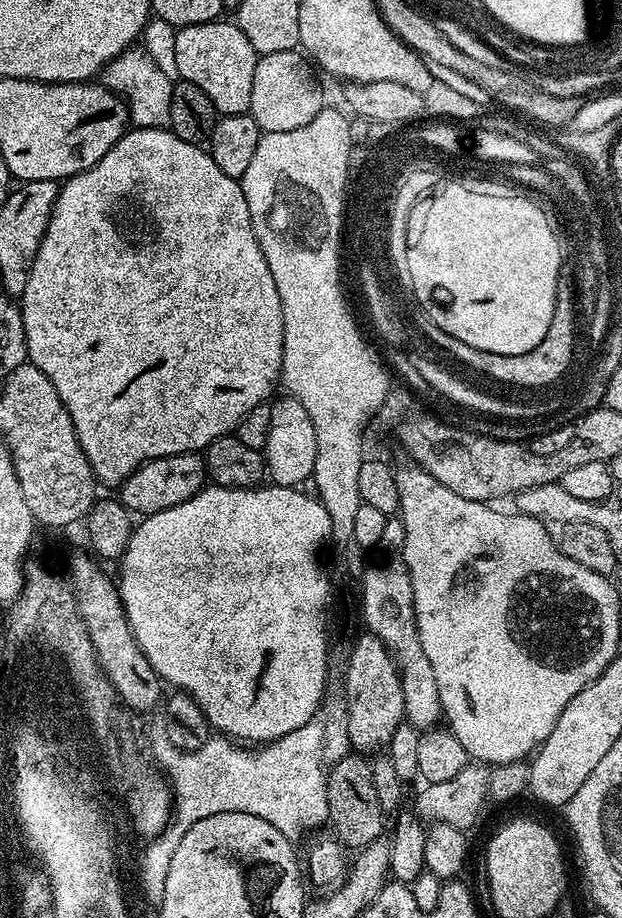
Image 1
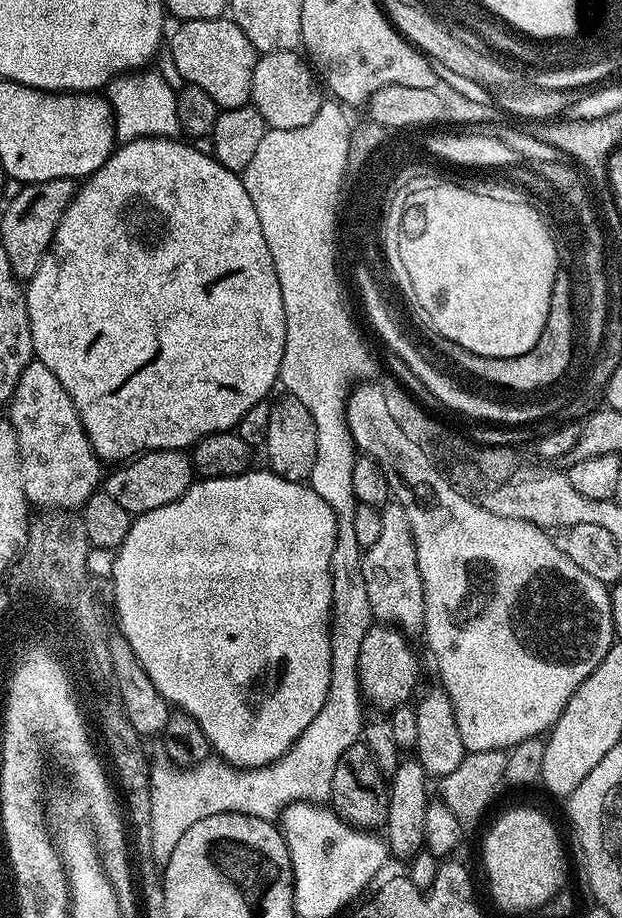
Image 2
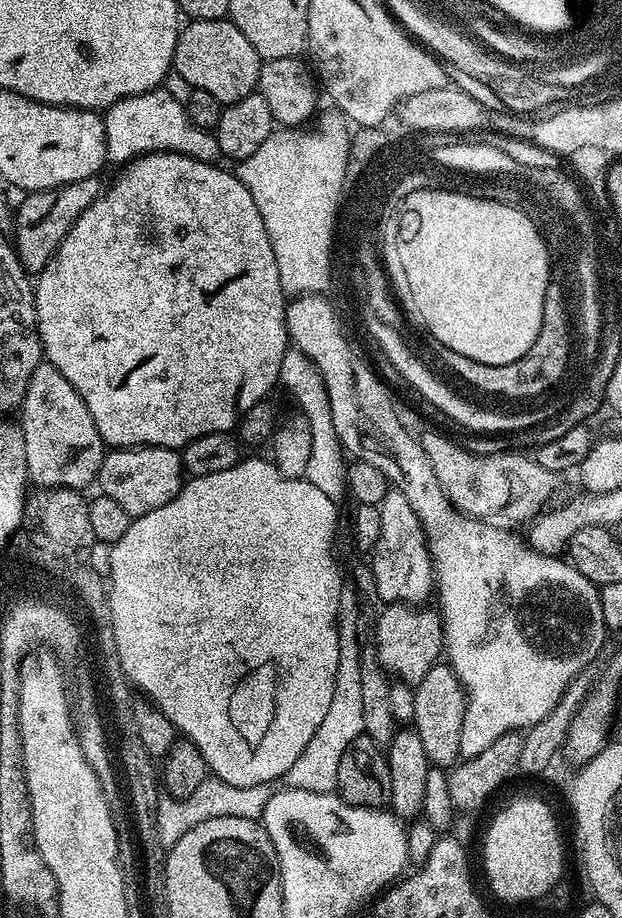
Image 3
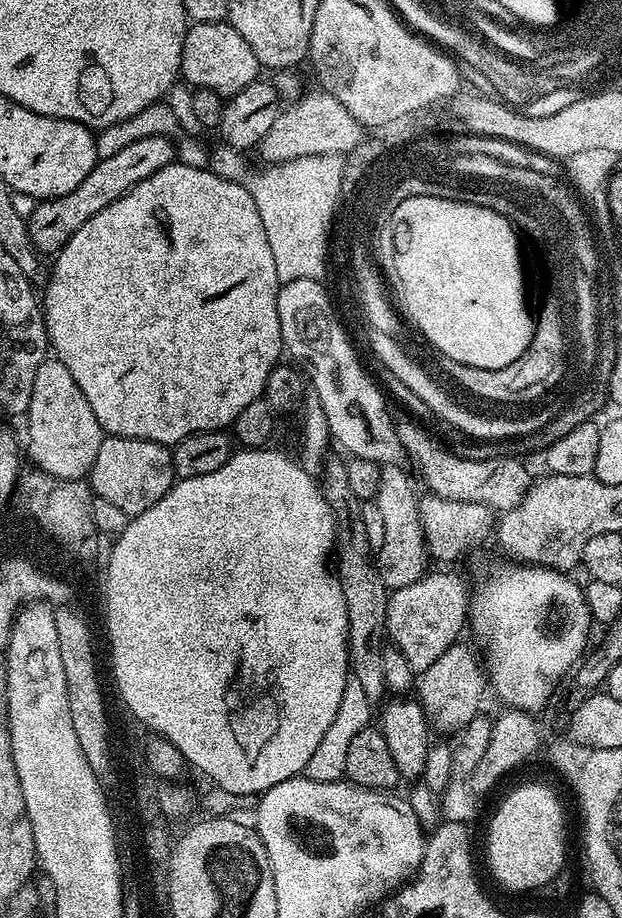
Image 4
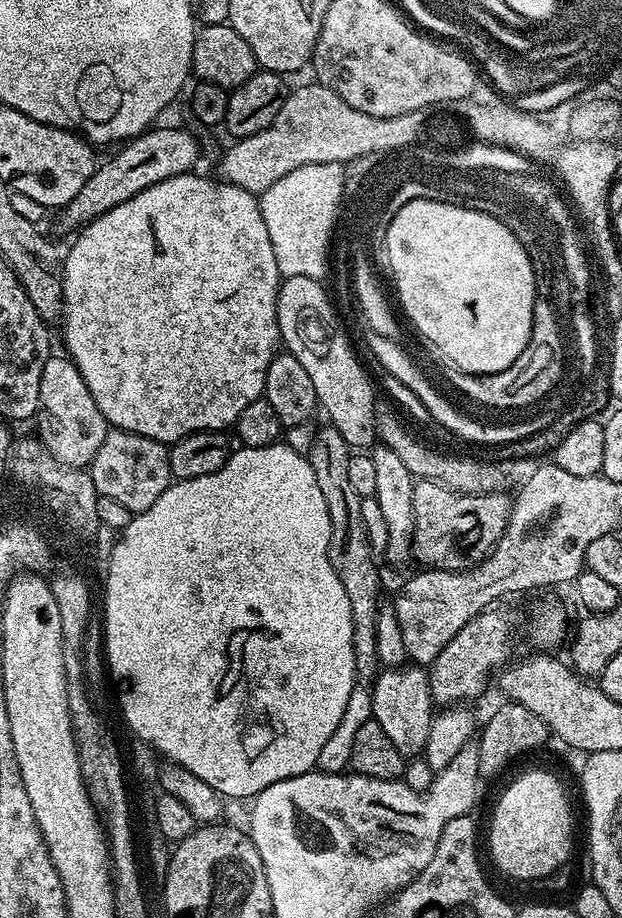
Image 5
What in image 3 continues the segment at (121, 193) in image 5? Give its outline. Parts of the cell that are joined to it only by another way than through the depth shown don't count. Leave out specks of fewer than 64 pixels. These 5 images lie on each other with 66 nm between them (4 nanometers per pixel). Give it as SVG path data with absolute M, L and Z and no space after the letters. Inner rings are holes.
M101 177L82 178L78 182L64 184L60 188L47 188L41 192L27 193L21 204L14 208L14 247L16 256L25 272L38 274L50 262L66 234L74 226L76 219L100 196L102 191Z

